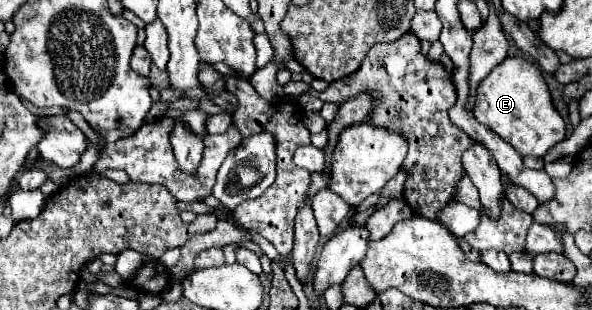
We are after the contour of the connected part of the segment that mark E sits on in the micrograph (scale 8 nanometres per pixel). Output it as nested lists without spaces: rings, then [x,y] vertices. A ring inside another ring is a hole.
[[[507,56],[499,68],[493,68],[485,80],[475,90],[475,108],[473,114],[477,120],[491,130],[495,130],[501,138],[505,138],[521,156],[543,156],[551,146],[565,138],[565,122],[561,114],[555,110],[551,92],[541,70],[525,60]]]

